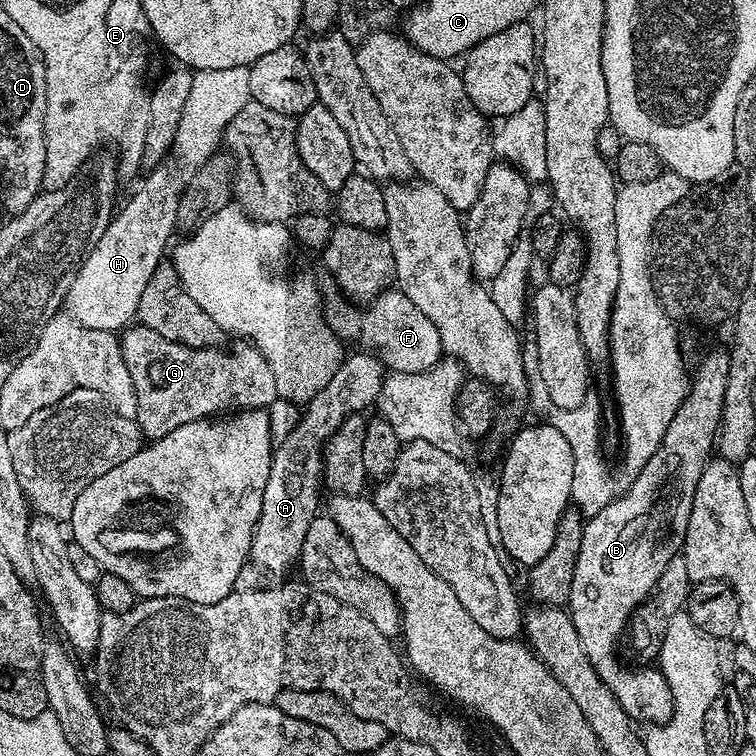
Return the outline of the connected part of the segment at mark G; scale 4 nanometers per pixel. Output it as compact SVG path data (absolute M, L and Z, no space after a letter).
M129 326L123 329L119 341L126 370L130 370L130 382L134 382L134 419L140 427L141 437L149 441L170 434L170 430L178 430L178 426L186 426L186 422L212 418L217 414L228 414L233 410L264 410L269 407L267 404L277 403L274 370L270 370L262 353L251 342L236 342L238 344L229 352L223 352L223 347L220 346L191 348L178 342L170 342L162 338L162 334L154 334L154 330L143 326Z

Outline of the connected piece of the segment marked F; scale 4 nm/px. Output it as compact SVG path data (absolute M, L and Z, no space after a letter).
M385 290L363 306L349 302L343 295L335 294L323 301L322 311L330 330L340 341L348 340L360 350L373 353L385 369L402 374L429 372L442 360L438 330L434 324L399 290Z

